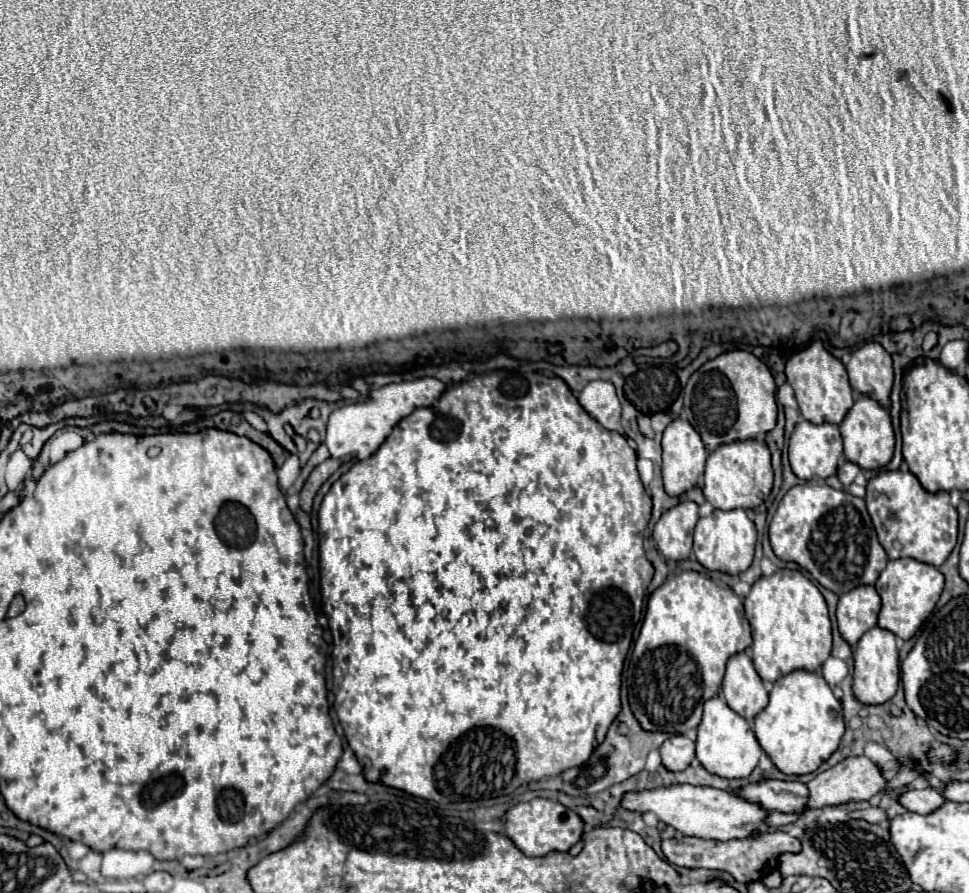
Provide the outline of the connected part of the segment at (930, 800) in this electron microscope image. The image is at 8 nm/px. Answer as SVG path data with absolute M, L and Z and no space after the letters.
M928 786L928 788L922 788L922 790L904 790L902 794L898 794L898 802L910 812L928 814L928 812L936 810L938 806L942 806L944 798L938 790Z

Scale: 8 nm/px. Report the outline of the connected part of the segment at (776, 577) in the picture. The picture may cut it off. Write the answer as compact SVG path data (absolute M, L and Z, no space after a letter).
M782 568L782 570L776 570L772 576L760 576L752 584L750 594L744 598L744 610L752 626L752 660L762 680L774 682L778 676L784 676L794 668L818 670L824 664L824 660L830 656L832 626L830 626L826 600L820 594L820 590L800 570Z

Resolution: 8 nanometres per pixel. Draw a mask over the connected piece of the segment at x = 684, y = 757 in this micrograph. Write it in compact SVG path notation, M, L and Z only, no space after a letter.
M686 734L670 736L662 744L660 754L662 754L662 764L668 770L674 770L674 772L684 770L690 766L692 758L694 758L694 742Z

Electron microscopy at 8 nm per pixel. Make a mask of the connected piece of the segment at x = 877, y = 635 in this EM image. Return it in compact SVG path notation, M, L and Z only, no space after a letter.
M870 628L854 646L854 684L852 690L856 698L862 704L882 704L890 700L900 682L900 664L898 664L898 648L896 648L896 636L892 632L886 632L884 628Z

